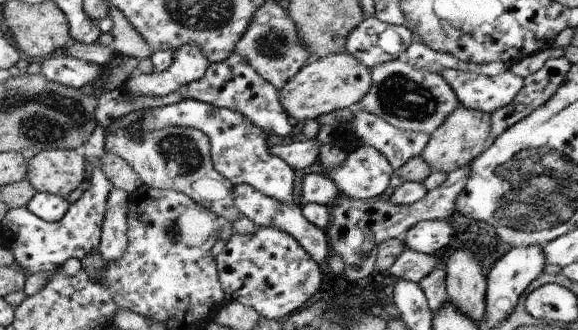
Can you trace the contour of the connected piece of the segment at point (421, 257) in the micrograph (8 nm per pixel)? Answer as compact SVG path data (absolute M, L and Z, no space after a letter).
M406 248L388 267L386 274L393 274L399 280L419 283L436 265L433 254L422 254Z

